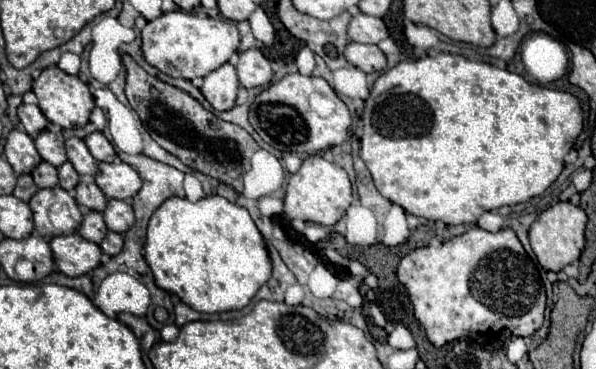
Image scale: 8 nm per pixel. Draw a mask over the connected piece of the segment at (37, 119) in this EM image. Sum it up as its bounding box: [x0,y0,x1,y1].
[18,104,48,138]

